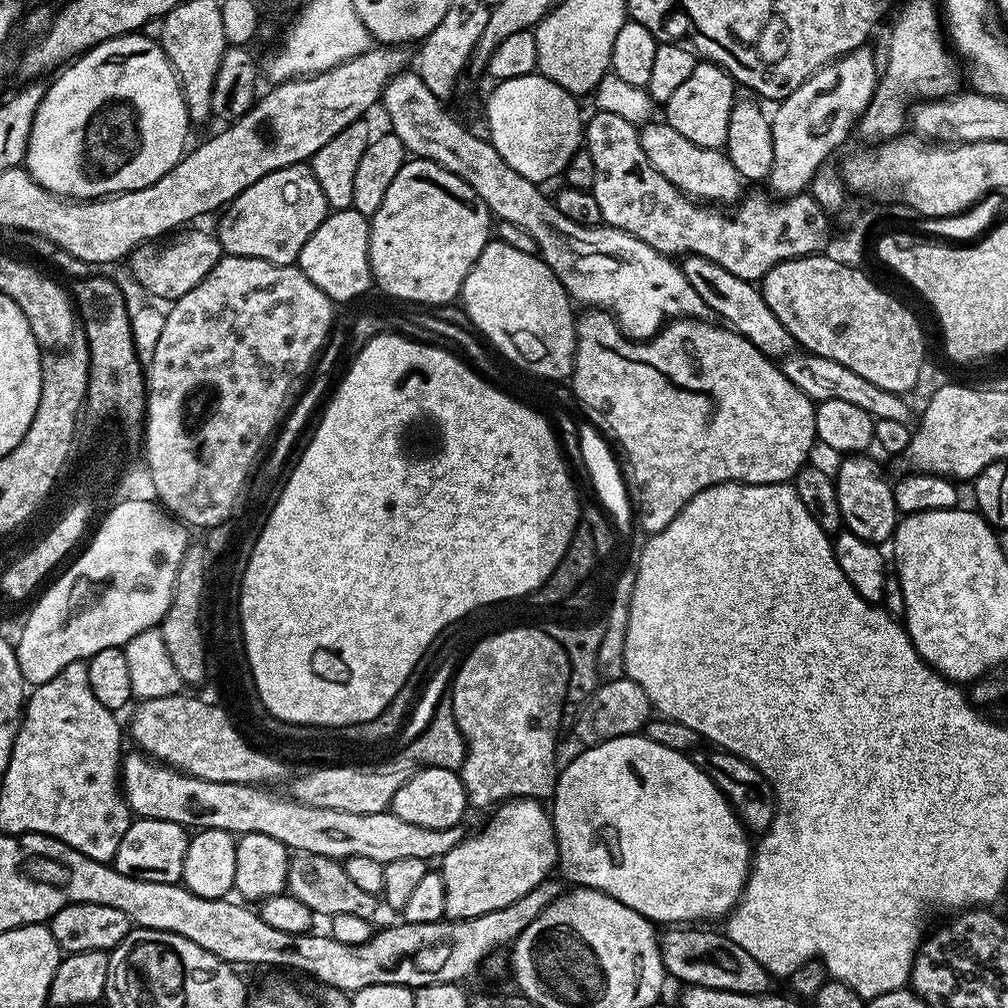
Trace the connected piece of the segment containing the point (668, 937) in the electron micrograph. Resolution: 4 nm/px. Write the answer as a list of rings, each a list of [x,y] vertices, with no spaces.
[[[672,926],[659,933],[660,953],[664,962],[665,973],[676,980],[681,980],[684,986],[702,986],[710,990],[726,990],[734,994],[750,994],[751,996],[762,996],[769,991],[768,988],[774,983],[771,972],[765,970],[758,958],[750,958],[738,942],[734,942],[723,931],[711,932],[708,926]]]

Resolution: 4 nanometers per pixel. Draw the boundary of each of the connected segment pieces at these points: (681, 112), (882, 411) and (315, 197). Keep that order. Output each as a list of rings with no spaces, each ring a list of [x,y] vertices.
[[[698,62],[694,66],[694,74],[690,74],[690,78],[686,78],[686,82],[682,82],[678,91],[663,105],[663,119],[674,126],[682,138],[690,138],[694,146],[723,149],[728,142],[730,114],[737,99],[738,85],[725,68],[711,62]]]
[[[800,350],[791,356],[783,357],[782,367],[786,378],[790,378],[790,382],[794,382],[794,386],[798,386],[798,390],[802,390],[802,394],[806,394],[814,402],[841,400],[866,410],[866,414],[870,414],[875,421],[891,418],[894,422],[907,425],[913,423],[912,408],[904,401],[907,399],[901,393],[882,390],[882,386],[874,386],[874,382],[861,378],[859,374],[854,374],[854,370],[846,370],[842,362],[834,362],[830,358],[813,356]]]
[[[307,163],[295,164],[274,170],[266,174],[266,178],[258,178],[254,186],[246,186],[246,190],[219,213],[220,225],[214,228],[214,234],[229,256],[295,265],[302,246],[306,246],[306,238],[322,226],[329,211],[326,194],[322,194],[322,186],[318,186],[311,167]]]

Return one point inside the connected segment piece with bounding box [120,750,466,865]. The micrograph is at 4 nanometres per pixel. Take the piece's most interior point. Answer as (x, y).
(153, 791)

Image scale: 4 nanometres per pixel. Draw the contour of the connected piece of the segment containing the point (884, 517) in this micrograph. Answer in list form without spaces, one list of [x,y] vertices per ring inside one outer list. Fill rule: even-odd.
[[[848,454],[843,457],[840,469],[834,472],[838,506],[842,510],[844,528],[858,534],[866,542],[884,546],[891,541],[898,523],[898,513],[892,484],[886,477],[880,476],[880,468],[868,454]]]

